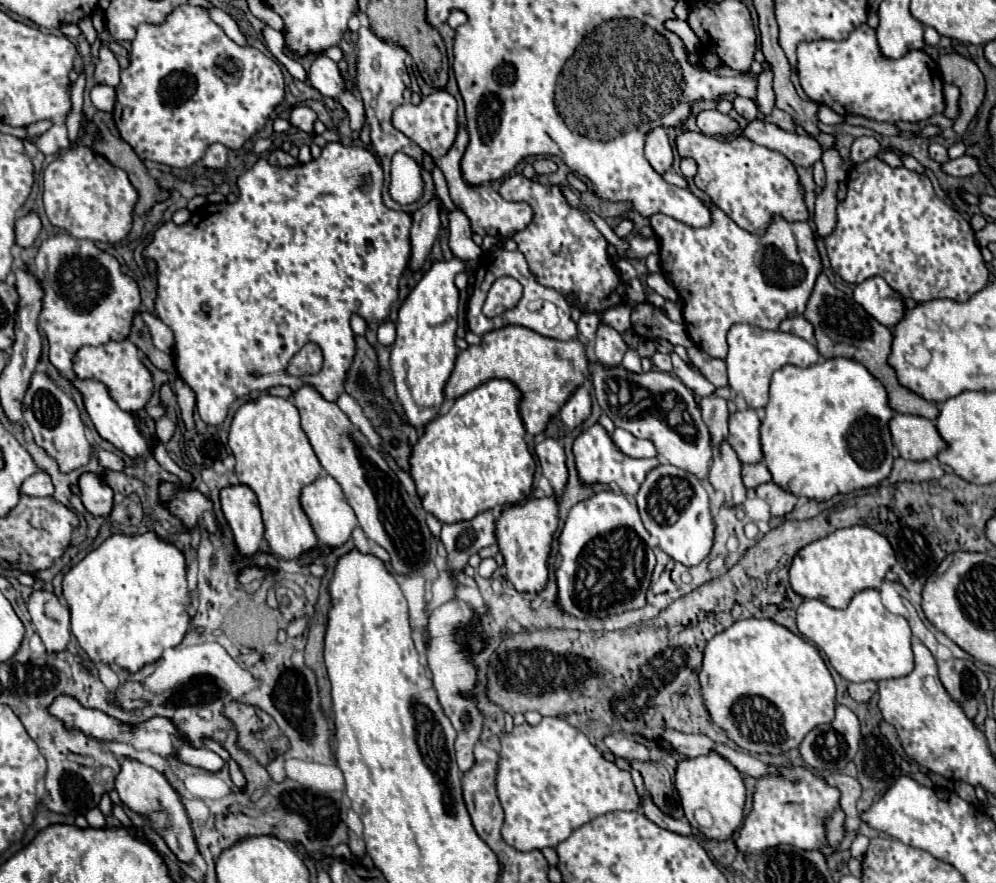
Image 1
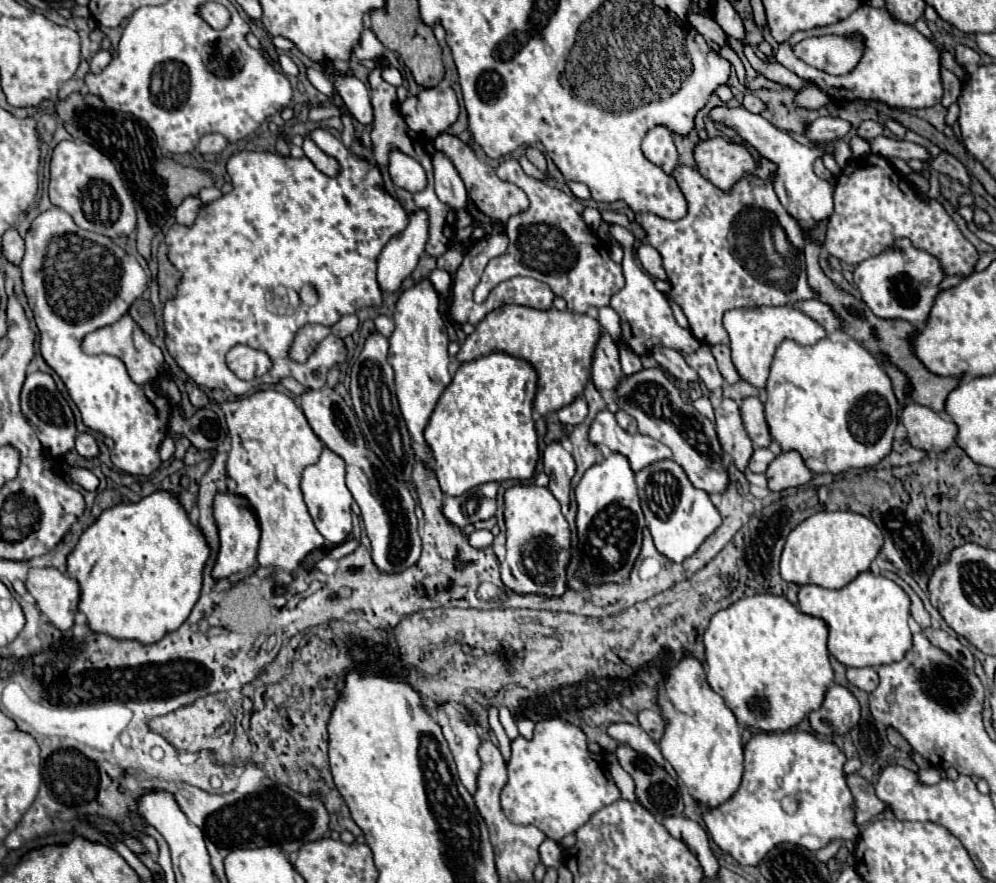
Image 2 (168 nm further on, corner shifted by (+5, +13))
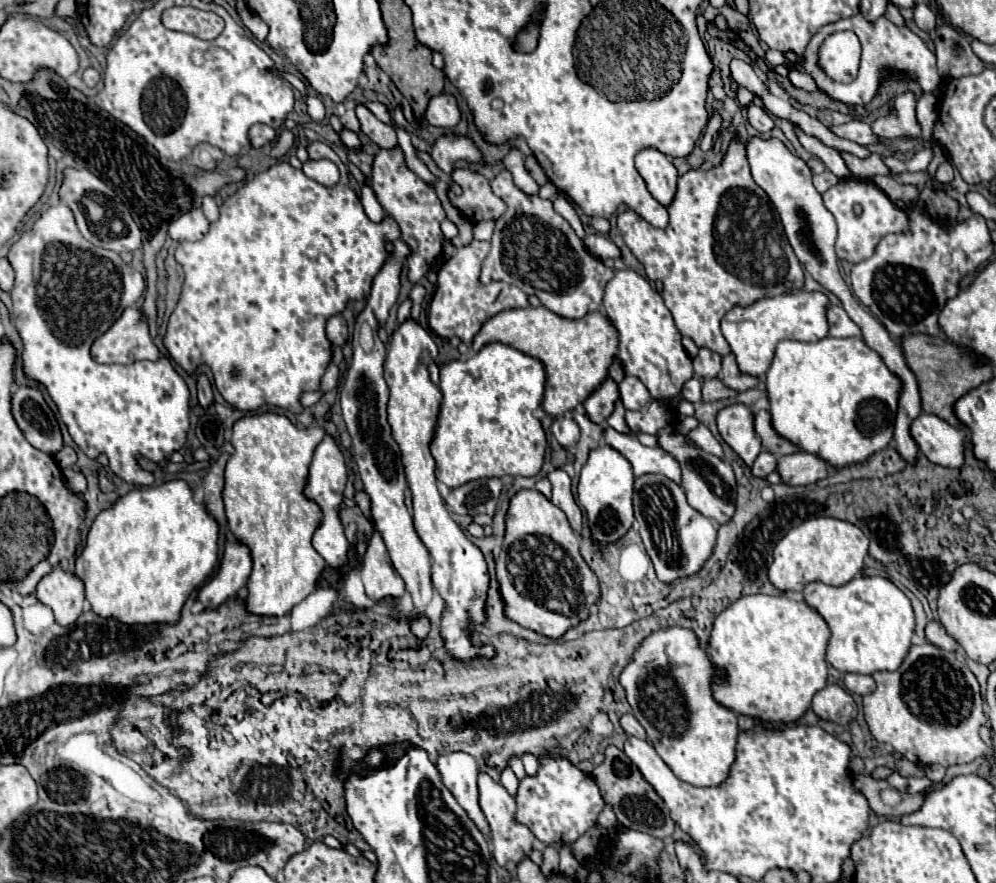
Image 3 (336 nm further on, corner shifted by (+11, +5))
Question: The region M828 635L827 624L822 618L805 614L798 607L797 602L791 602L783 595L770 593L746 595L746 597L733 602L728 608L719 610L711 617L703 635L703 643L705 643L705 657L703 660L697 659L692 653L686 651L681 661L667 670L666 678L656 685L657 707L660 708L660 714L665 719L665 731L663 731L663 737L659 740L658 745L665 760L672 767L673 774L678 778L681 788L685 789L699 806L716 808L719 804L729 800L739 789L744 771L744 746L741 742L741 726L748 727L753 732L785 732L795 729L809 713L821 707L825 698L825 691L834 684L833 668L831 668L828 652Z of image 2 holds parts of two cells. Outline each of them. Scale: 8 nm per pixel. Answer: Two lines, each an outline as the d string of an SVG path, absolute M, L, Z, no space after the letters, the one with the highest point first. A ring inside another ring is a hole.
M746 595L728 608L719 610L711 617L705 630L703 661L709 686L723 698L740 726L748 727L753 732L785 732L795 729L809 713L821 707L825 691L834 684L828 635L827 624L822 618L805 614L797 602L791 602L783 595Z
M686 651L676 666L667 670L666 678L656 685L657 707L665 719L665 731L659 740L659 749L673 769L681 788L685 789L699 805L716 808L729 800L741 785L744 771L744 746L741 742L741 726L723 698L714 692L706 678L704 661Z

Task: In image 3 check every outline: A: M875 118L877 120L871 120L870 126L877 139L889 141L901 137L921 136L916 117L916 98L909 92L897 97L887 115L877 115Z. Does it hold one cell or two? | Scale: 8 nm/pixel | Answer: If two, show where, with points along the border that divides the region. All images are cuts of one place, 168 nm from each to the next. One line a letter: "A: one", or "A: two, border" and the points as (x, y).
A: one

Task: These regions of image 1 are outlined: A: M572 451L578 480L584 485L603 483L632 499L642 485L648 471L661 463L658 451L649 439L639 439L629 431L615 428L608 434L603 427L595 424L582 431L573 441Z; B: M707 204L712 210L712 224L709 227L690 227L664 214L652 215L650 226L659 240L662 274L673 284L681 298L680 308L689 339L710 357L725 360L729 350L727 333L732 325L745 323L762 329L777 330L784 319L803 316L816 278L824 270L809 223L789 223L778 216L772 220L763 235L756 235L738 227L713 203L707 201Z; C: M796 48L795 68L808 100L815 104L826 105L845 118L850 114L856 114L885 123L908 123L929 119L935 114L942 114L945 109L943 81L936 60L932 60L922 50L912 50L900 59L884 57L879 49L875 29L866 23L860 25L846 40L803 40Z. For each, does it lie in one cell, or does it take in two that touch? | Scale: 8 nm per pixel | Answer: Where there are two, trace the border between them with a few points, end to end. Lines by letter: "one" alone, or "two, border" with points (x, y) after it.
A: two, border (609, 434), (613, 444), (624, 454), (632, 458), (658, 458)
B: one
C: one

